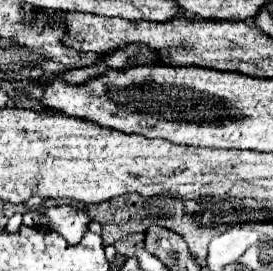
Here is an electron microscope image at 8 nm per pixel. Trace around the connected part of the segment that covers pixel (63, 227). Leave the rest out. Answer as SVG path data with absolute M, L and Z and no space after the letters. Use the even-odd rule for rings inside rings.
M56 206L56 208L40 208L24 214L24 224L30 228L46 228L54 230L68 240L68 244L78 244L82 236L88 232L90 216L76 206Z

